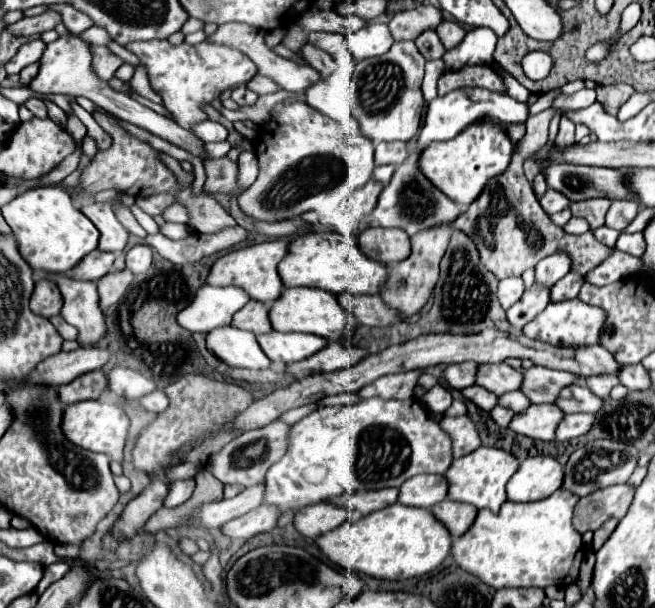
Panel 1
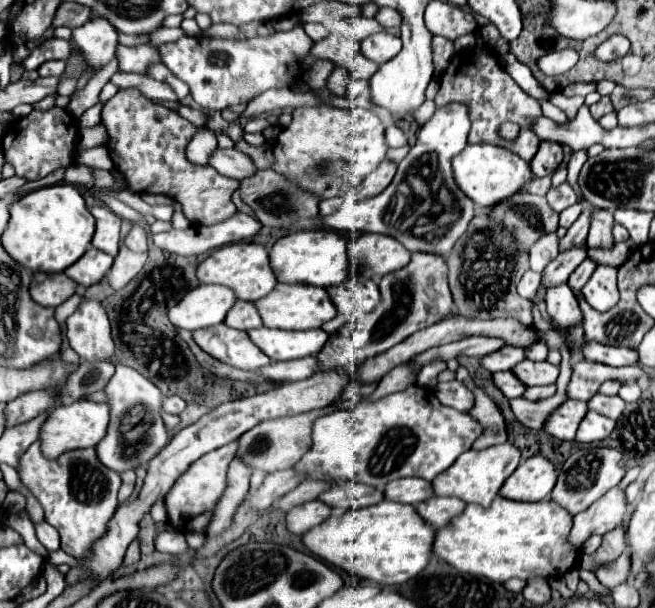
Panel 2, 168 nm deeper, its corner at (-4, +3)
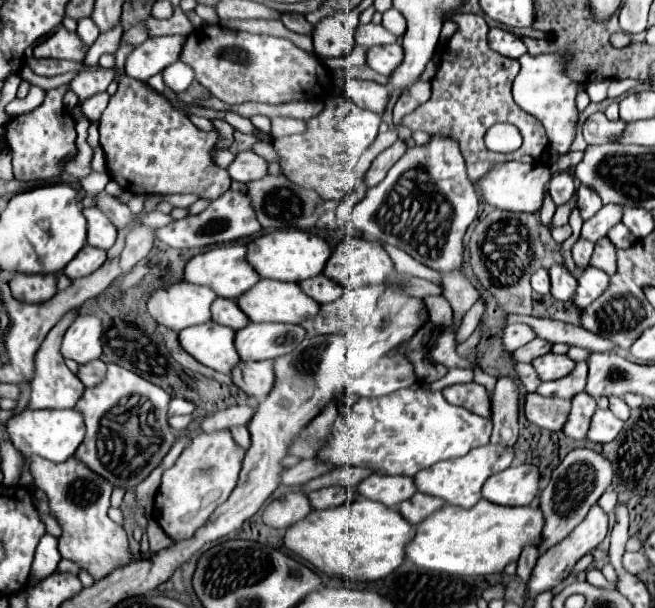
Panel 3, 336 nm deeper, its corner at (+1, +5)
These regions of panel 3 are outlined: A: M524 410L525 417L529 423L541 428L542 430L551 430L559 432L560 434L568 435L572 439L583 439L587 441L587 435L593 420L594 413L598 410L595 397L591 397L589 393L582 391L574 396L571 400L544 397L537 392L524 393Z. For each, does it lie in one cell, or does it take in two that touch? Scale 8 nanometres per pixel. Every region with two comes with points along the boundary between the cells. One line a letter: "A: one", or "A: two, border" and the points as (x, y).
A: two, border (571, 400), (568, 420), (562, 427), (562, 433)

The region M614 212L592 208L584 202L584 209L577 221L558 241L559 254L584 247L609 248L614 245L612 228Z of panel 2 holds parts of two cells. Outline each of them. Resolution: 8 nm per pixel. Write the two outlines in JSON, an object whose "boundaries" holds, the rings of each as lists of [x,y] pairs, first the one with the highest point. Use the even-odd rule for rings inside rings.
{"boundaries":[[[[584,202],[584,209],[577,221],[567,229],[565,237],[558,241],[559,254],[565,253],[569,250],[578,250],[578,248],[586,247],[588,236],[588,224],[590,222],[589,212],[592,207]]],[[[592,208],[589,212],[589,218],[586,247],[612,247],[614,245],[612,237],[614,212]]]]}

